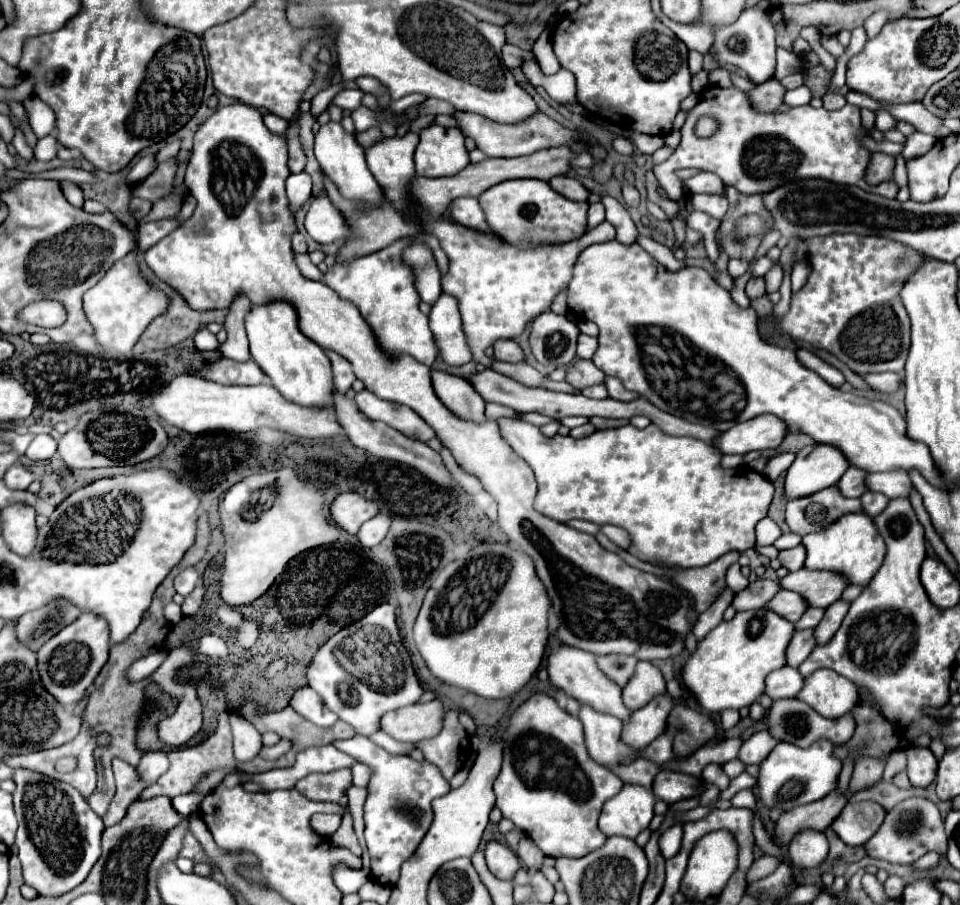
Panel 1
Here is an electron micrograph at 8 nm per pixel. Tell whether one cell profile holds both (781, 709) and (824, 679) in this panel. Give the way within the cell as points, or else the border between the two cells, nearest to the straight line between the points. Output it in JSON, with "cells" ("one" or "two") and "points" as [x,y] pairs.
{"cells":"two","points":[[797,697],[807,702],[807,705],[810,705],[814,710],[818,711],[818,714],[826,718],[841,718],[844,714],[849,714],[852,711]]}

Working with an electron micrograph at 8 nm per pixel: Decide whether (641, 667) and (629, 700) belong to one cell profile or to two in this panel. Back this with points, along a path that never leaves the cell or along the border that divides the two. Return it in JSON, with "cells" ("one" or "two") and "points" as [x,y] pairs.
{"cells":"one","points":[[627,699]]}

